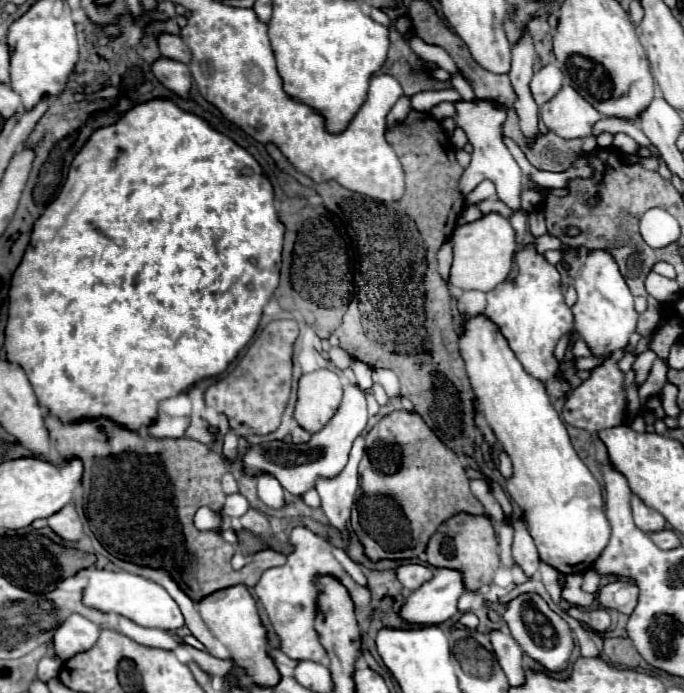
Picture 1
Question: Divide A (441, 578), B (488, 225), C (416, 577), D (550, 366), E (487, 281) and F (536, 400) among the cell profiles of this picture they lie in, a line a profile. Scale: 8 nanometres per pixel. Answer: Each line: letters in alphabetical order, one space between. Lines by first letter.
A
B E
C
D
F

